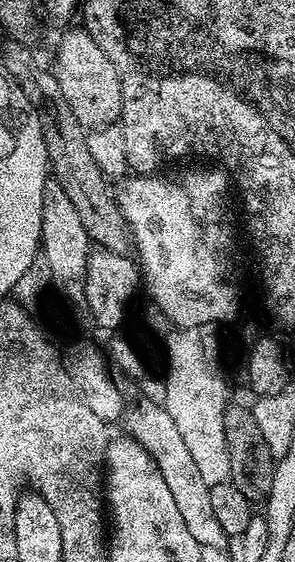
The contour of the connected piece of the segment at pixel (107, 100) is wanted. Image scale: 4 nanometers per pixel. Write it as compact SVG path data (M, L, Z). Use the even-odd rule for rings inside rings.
M80 31L77 37L63 37L61 36L58 41L60 50L56 53L54 72L71 110L78 117L80 124L85 127L115 126L120 121L120 76L116 65L102 52L98 43L92 41L92 37L87 31Z

